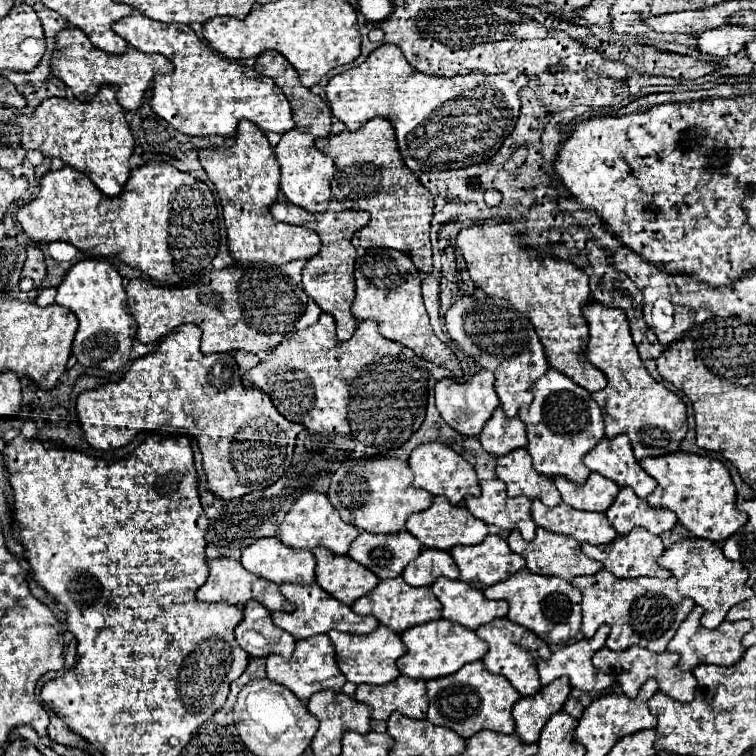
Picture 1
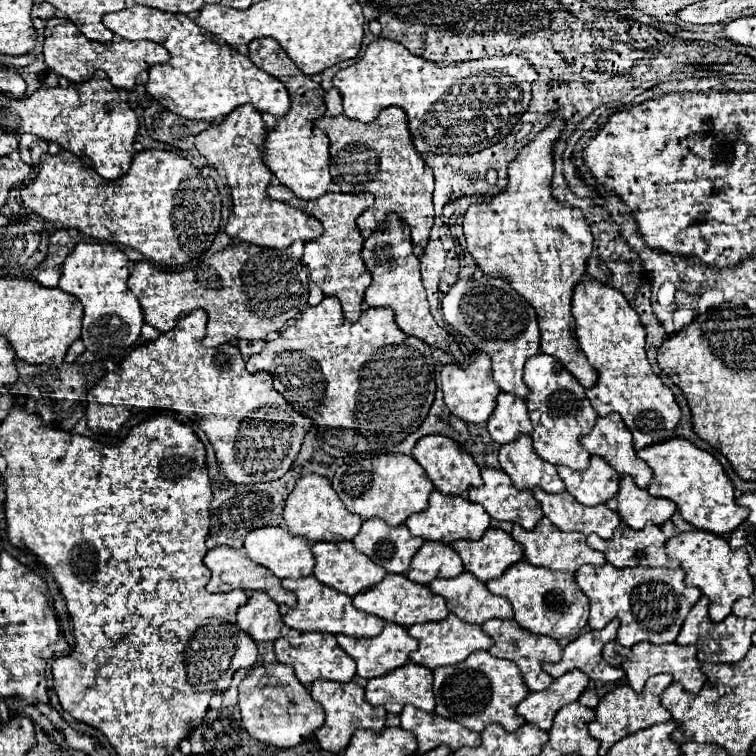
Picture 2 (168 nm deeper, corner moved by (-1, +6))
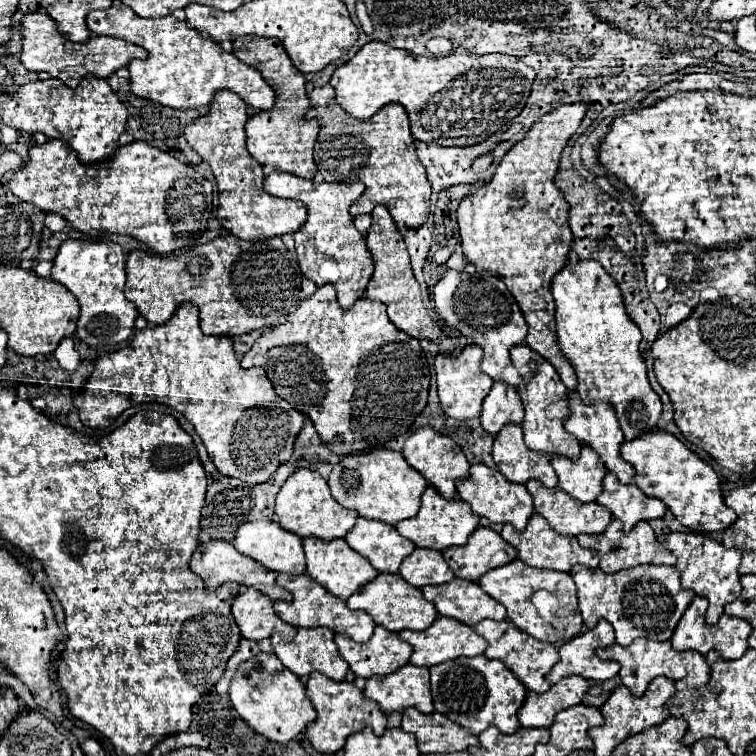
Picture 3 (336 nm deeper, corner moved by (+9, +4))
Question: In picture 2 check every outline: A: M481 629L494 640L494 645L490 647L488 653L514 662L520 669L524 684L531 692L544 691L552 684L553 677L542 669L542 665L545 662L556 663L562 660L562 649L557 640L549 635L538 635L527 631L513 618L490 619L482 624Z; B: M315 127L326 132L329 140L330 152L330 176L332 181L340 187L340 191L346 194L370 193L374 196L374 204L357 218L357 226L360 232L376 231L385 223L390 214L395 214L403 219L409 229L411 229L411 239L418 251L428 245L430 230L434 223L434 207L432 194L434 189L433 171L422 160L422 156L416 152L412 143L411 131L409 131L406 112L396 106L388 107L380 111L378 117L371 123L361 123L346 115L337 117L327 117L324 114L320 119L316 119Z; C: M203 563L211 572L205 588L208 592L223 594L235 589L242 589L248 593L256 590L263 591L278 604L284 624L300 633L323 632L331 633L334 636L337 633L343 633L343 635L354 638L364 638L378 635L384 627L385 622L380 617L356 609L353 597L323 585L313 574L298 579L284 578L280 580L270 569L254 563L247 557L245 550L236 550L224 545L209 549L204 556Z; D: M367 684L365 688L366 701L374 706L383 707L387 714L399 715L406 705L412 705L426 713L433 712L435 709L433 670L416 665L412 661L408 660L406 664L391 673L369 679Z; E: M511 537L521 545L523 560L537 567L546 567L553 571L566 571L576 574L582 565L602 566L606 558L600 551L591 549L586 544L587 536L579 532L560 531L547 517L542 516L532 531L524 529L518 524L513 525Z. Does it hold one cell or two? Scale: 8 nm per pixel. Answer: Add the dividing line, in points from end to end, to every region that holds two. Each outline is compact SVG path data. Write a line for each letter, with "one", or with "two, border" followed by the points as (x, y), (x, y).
A: one
B: one
C: two, border (281, 580), (281, 584), (295, 594), (296, 603), (292, 606), (282, 603), (279, 606)
D: one
E: one

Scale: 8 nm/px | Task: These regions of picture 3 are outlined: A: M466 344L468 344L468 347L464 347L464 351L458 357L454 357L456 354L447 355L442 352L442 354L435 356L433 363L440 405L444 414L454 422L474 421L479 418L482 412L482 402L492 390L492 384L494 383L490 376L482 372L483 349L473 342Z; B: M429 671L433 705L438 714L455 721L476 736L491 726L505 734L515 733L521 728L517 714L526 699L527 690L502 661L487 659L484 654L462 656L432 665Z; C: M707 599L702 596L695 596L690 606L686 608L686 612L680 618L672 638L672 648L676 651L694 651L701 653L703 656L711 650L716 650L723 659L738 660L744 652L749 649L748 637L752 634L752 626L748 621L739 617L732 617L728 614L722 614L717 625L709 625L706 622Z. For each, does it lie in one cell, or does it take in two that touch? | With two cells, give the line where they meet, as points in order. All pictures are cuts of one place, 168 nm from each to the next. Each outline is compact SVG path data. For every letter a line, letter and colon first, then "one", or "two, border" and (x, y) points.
A: one
B: one
C: one

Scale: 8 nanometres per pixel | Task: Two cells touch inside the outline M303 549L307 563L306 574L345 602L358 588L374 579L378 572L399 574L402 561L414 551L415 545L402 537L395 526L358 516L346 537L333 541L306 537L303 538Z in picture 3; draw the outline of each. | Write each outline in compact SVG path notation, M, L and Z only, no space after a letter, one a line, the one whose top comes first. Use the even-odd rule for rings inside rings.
M359 516L343 538L380 573L399 574L402 561L415 549L414 543L402 537L395 526Z
M314 536L303 538L303 549L305 553L307 569L306 574L320 583L322 587L328 590L332 595L343 599L344 602L358 591L358 588L374 579L378 575L378 570L374 569L370 561L363 555L360 555L344 538L333 539L333 541L324 541Z

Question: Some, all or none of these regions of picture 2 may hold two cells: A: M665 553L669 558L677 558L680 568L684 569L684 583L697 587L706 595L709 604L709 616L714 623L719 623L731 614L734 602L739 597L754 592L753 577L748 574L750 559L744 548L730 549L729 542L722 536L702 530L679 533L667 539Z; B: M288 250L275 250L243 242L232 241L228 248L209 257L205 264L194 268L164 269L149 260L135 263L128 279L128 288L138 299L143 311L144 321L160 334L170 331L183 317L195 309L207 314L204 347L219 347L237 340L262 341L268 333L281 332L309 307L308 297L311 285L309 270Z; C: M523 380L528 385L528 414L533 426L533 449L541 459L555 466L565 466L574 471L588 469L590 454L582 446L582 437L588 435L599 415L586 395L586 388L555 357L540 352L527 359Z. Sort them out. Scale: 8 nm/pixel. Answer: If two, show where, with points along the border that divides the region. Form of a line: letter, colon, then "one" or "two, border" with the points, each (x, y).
A: one
B: one
C: one

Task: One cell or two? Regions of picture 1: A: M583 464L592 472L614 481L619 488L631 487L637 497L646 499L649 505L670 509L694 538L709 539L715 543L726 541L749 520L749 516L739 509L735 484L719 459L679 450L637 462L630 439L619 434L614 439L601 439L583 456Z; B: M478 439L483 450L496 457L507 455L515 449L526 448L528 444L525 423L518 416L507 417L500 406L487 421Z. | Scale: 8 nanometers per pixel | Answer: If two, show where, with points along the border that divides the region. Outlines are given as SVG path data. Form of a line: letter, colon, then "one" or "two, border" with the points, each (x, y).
A: two, border (639, 462), (639, 465), (656, 483), (655, 488), (646, 498)
B: one

